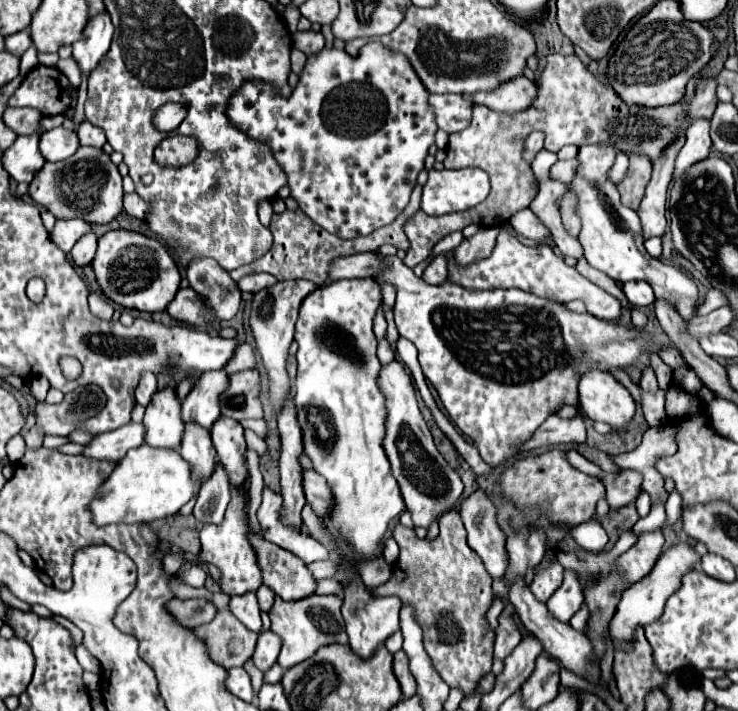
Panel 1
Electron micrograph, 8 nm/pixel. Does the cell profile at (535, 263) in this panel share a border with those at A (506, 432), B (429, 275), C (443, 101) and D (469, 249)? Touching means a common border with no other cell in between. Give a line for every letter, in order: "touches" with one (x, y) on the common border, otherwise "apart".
A: touches (506, 288)
B: touches (446, 266)
C: apart
D: touches (479, 258)

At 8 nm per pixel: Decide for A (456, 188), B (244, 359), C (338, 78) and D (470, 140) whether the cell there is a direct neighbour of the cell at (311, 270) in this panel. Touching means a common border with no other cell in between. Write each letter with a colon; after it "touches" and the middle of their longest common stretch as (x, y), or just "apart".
A: touches (421, 198)
B: apart
C: touches (360, 235)
D: touches (404, 229)

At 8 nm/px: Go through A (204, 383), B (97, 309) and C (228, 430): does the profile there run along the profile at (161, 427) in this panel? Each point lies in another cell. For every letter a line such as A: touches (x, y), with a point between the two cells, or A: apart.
A: touches (181, 413)
B: apart
C: apart

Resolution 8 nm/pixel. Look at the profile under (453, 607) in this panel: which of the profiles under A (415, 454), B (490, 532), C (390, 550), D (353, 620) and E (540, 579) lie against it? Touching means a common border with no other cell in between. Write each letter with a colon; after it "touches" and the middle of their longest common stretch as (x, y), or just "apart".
A: touches (446, 512)
B: touches (470, 546)
C: touches (398, 549)
D: touches (385, 596)
E: apart

